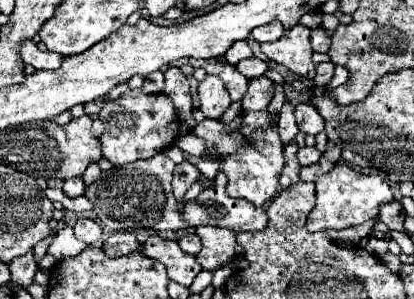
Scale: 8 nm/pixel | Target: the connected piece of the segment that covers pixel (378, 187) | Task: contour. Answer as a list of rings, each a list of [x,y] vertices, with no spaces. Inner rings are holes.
[[[337,164],[329,174],[323,174],[317,178],[317,206],[307,218],[307,230],[319,232],[319,230],[343,230],[349,226],[363,224],[365,220],[375,220],[379,216],[379,204],[393,200],[393,190],[389,184],[377,176],[377,174],[361,174],[355,172],[347,164]]]

